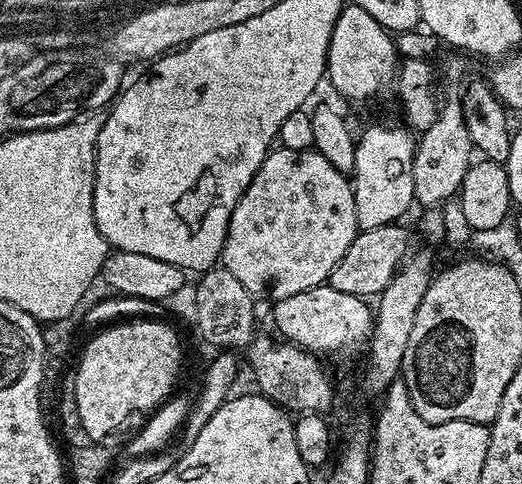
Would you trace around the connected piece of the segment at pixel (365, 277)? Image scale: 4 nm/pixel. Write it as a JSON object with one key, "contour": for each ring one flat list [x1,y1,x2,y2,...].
{"contour":[[394,223,361,229,351,247,347,247,343,259,335,263,328,285,335,287,335,291,344,291,347,295,355,295,362,299,373,299,380,295,387,287,387,283,391,283,398,267,410,252,409,233,403,226,404,224]]}

